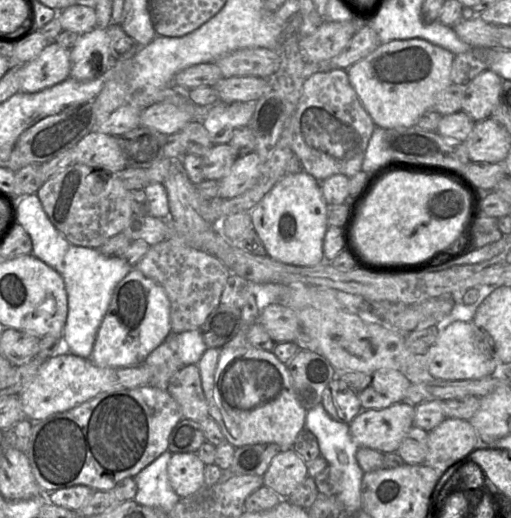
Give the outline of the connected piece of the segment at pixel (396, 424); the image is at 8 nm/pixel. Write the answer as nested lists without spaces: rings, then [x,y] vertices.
[[[405,402],[385,409],[362,410],[350,423],[350,434],[358,447],[381,453],[396,452],[411,427],[415,407]]]

